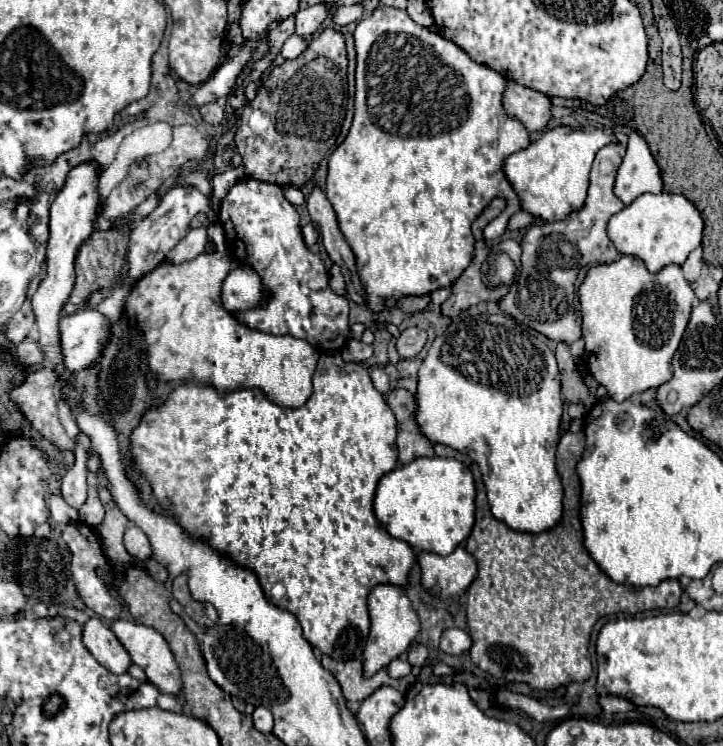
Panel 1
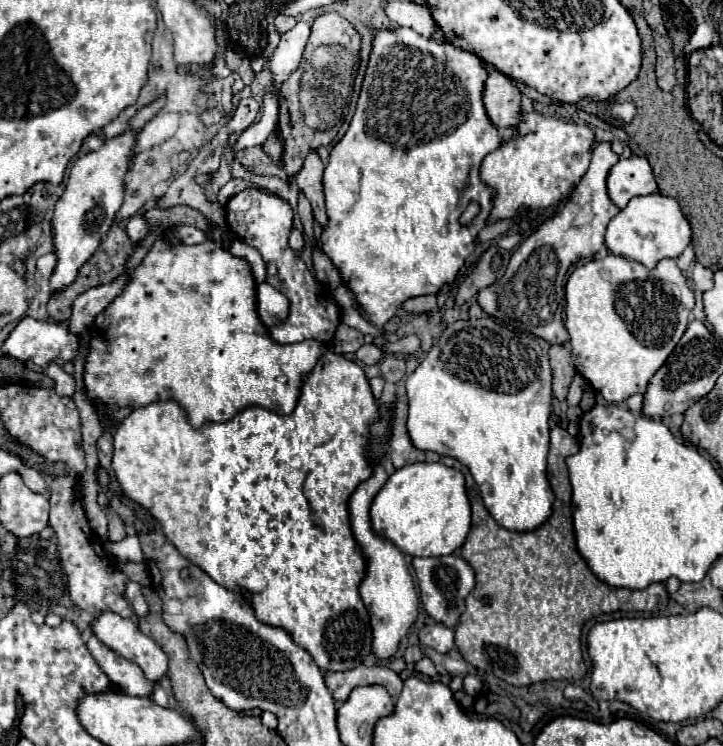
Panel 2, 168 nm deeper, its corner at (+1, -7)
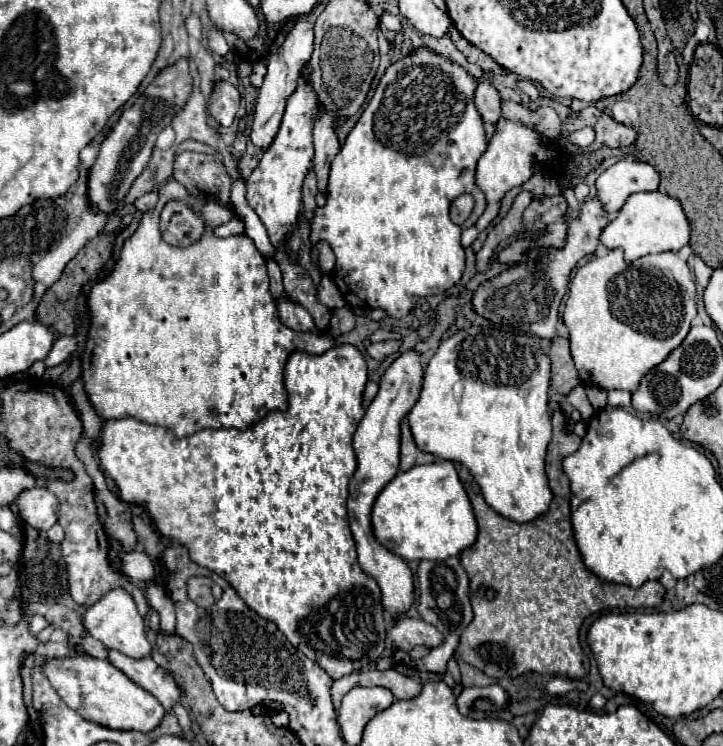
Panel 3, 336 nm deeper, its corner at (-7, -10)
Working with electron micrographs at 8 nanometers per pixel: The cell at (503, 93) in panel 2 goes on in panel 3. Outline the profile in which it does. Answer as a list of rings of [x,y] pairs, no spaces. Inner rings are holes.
[[[479,81],[473,101],[485,123],[497,123],[501,117],[501,95],[495,87],[491,87],[487,81]]]

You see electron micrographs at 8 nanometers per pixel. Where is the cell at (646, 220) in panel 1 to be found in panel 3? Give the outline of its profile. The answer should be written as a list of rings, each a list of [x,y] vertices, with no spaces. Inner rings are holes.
[[[643,191],[633,193],[625,201],[625,205],[619,209],[617,217],[609,221],[609,225],[601,233],[601,243],[607,249],[621,247],[625,251],[625,261],[631,263],[633,259],[639,259],[643,255],[661,253],[661,251],[679,251],[683,245],[689,243],[689,221],[681,209],[681,203],[669,195],[663,195],[659,191]]]

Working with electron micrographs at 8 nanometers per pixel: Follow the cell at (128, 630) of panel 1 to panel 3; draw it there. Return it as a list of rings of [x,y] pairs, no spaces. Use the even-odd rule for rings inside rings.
[[[121,587],[107,591],[97,603],[93,603],[83,615],[83,625],[85,625],[87,633],[91,637],[99,639],[107,649],[115,649],[115,651],[125,653],[133,659],[141,659],[141,657],[151,655],[151,645],[149,645],[147,635],[145,635],[145,621],[137,613],[133,597]]]

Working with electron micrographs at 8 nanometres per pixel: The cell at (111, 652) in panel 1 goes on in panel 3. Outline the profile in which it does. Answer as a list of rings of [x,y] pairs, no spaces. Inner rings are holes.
[[[109,651],[109,661],[119,667],[129,679],[133,679],[133,683],[149,691],[165,707],[165,711],[171,711],[173,705],[179,703],[181,687],[177,687],[175,679],[153,659],[131,659],[119,651]]]

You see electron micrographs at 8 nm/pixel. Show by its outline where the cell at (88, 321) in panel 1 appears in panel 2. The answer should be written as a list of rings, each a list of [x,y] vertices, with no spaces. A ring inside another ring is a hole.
[[[23,318],[15,330],[9,334],[9,338],[5,340],[1,352],[7,356],[13,356],[19,362],[33,362],[41,368],[45,368],[47,364],[55,362],[59,366],[63,366],[65,362],[73,362],[77,358],[77,350],[79,350],[79,336],[73,334],[69,330],[67,324],[59,324],[59,322],[39,322],[33,318]]]

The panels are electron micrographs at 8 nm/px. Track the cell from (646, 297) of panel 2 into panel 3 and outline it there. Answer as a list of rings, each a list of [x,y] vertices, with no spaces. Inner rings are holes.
[[[611,249],[603,257],[593,257],[577,269],[569,283],[569,297],[563,311],[563,321],[569,329],[571,357],[581,383],[597,385],[601,389],[635,391],[641,375],[661,363],[669,351],[681,345],[689,333],[689,323],[697,315],[695,281],[691,269],[673,251],[645,255],[633,263],[625,263],[621,249]]]

